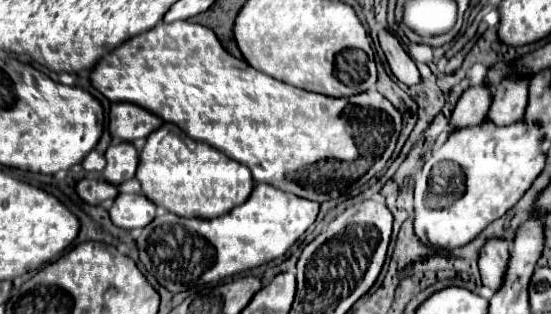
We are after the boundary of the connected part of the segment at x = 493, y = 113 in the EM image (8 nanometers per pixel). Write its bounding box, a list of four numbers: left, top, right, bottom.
[487,79,531,125]

